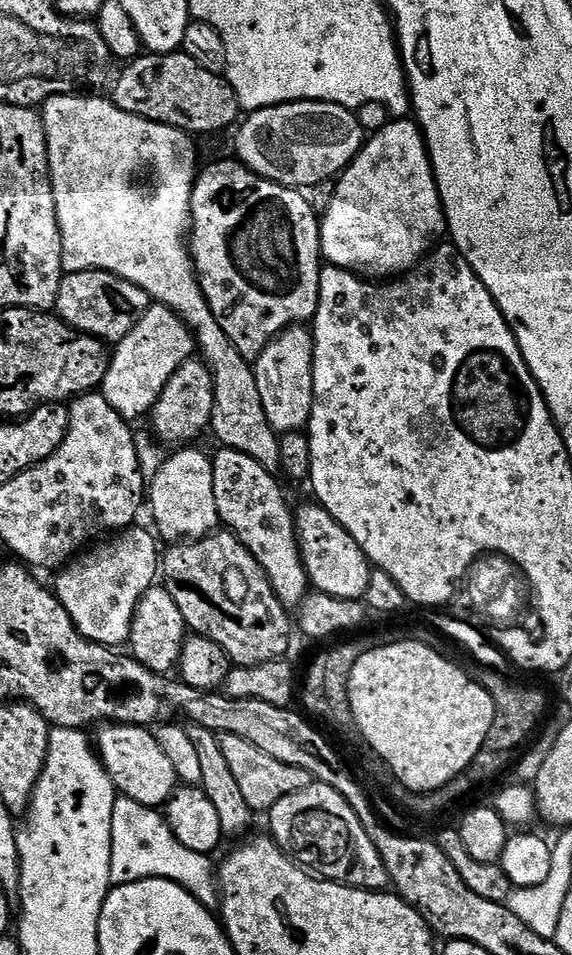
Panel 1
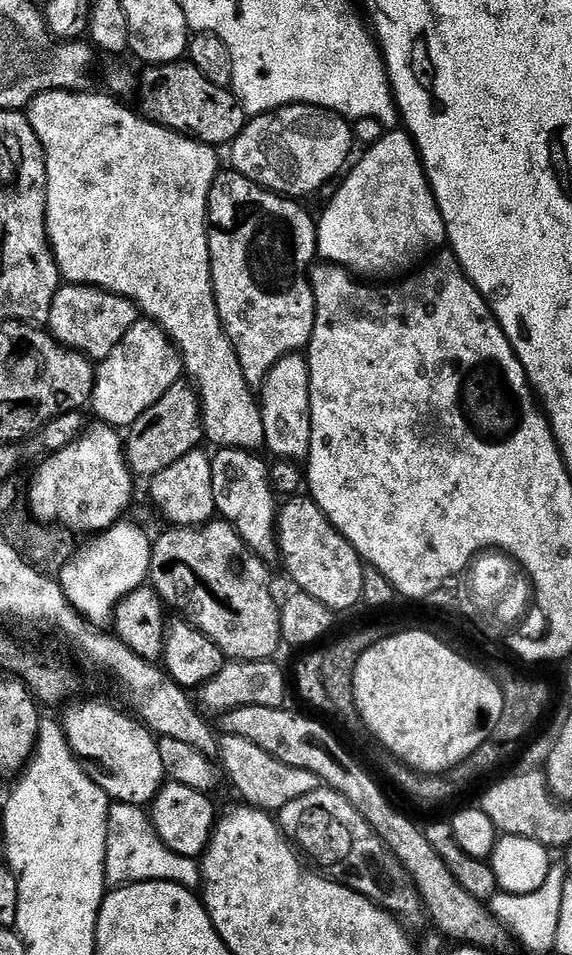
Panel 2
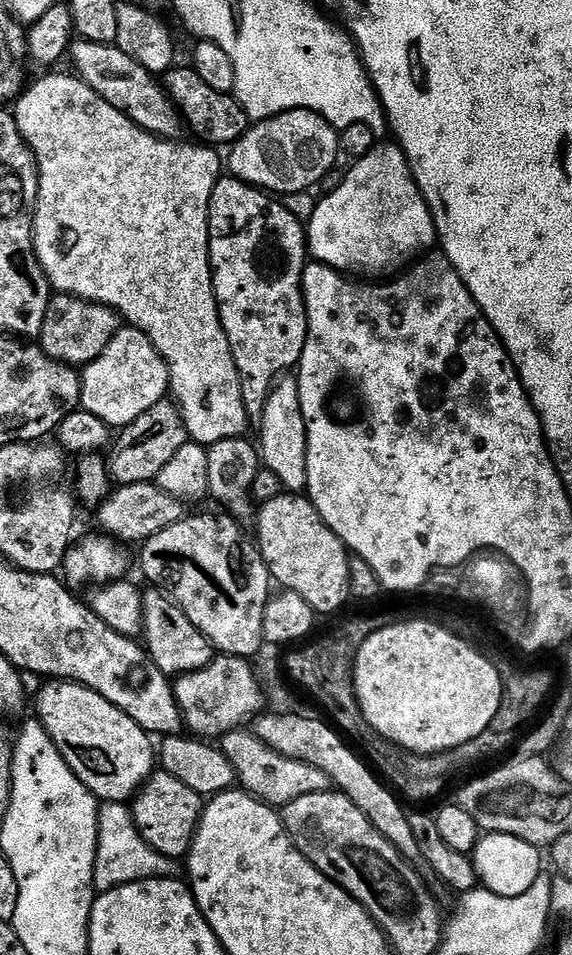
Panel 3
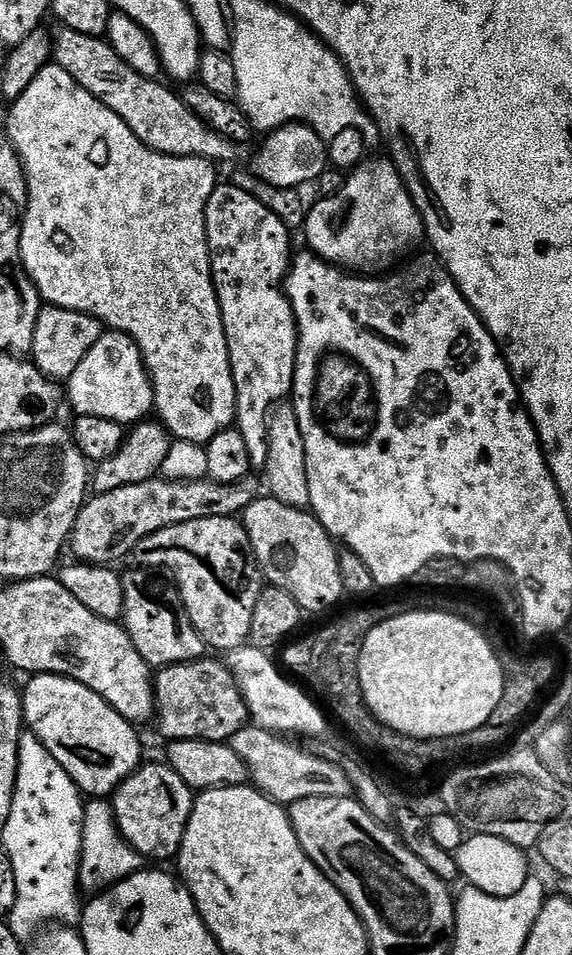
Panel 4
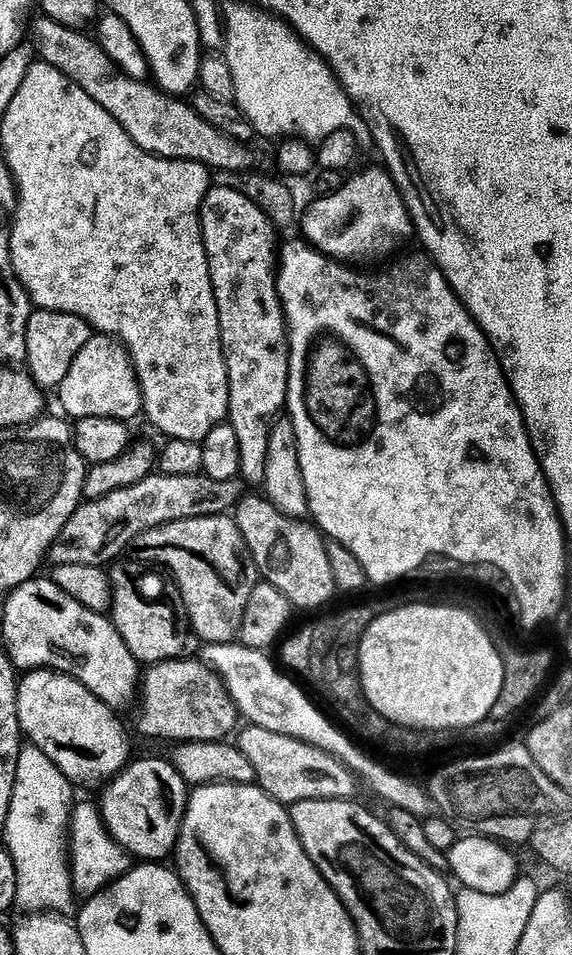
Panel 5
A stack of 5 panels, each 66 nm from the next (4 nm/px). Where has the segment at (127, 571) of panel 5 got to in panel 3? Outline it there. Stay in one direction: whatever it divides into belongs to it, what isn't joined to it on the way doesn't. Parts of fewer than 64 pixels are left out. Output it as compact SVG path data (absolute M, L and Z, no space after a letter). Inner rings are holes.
M148 590L143 593L144 600L144 625L142 633L142 644L146 649L154 666L162 670L165 676L175 678L185 676L194 670L202 670L210 666L214 658L212 643L201 634L198 626L182 614L171 595L160 590Z

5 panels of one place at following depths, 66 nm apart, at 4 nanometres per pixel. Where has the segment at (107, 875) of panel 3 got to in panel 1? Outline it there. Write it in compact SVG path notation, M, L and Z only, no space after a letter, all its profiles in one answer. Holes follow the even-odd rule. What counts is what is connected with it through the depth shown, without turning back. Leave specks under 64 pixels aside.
M117 798L114 802L110 854L110 878L113 885L150 878L173 880L205 908L212 910L218 904L218 876L214 871L214 864L212 868L212 862L209 857L194 850L186 850L186 846L182 846L182 842L178 842L178 838L170 830L167 819L157 809L127 798Z

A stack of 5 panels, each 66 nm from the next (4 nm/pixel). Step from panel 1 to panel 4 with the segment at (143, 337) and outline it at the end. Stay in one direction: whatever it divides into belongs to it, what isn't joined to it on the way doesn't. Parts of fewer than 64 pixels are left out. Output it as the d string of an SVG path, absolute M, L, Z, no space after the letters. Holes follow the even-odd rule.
M105 331L103 336L94 342L90 354L78 362L78 370L66 381L66 400L72 403L76 416L93 416L113 420L115 424L135 425L143 421L153 411L152 380L148 377L148 368L140 353L140 348L124 332Z

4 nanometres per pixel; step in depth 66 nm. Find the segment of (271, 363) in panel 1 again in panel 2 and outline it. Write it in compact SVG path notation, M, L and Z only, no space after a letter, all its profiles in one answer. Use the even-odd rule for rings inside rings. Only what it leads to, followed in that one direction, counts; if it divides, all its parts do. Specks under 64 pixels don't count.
M300 354L283 356L272 367L258 389L264 448L272 451L277 461L304 462L310 450L312 419L310 418L310 370Z

